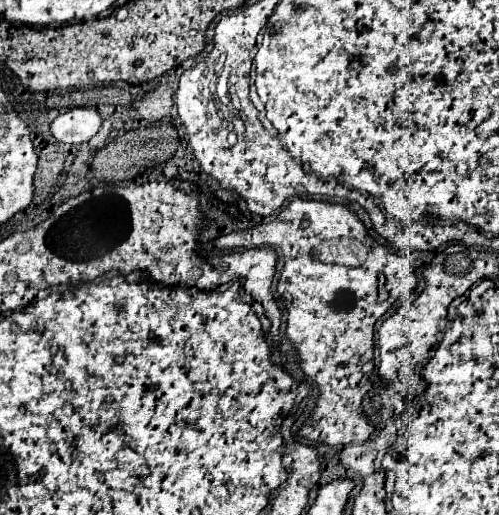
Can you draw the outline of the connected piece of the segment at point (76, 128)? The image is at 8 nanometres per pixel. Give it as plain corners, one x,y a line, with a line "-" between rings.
75,107
51,123
51,133
59,143
81,145
101,129
103,117
93,107

